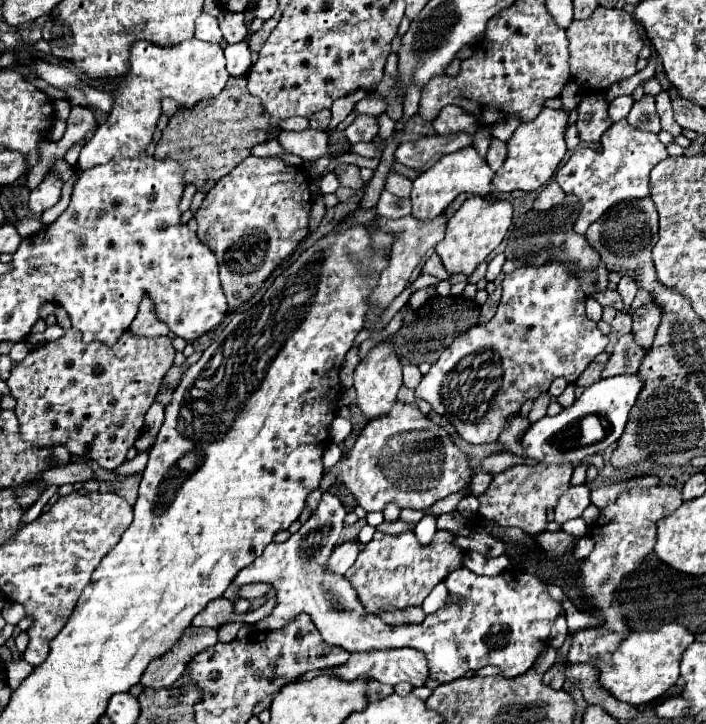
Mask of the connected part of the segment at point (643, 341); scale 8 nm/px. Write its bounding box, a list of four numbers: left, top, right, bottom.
[630,303,662,349]

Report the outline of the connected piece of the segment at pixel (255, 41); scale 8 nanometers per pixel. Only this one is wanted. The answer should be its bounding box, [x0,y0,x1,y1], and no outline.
[248,11,280,51]

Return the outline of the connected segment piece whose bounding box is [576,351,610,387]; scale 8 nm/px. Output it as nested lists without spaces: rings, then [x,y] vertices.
[[[602,351],[600,355],[596,355],[596,359],[590,363],[590,367],[586,367],[586,371],[576,379],[576,385],[590,387],[592,383],[598,383],[602,379],[602,371],[604,371],[608,359],[610,359],[610,355],[606,351]]]

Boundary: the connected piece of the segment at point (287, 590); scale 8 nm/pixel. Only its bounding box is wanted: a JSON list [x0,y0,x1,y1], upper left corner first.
[232,493,560,683]

